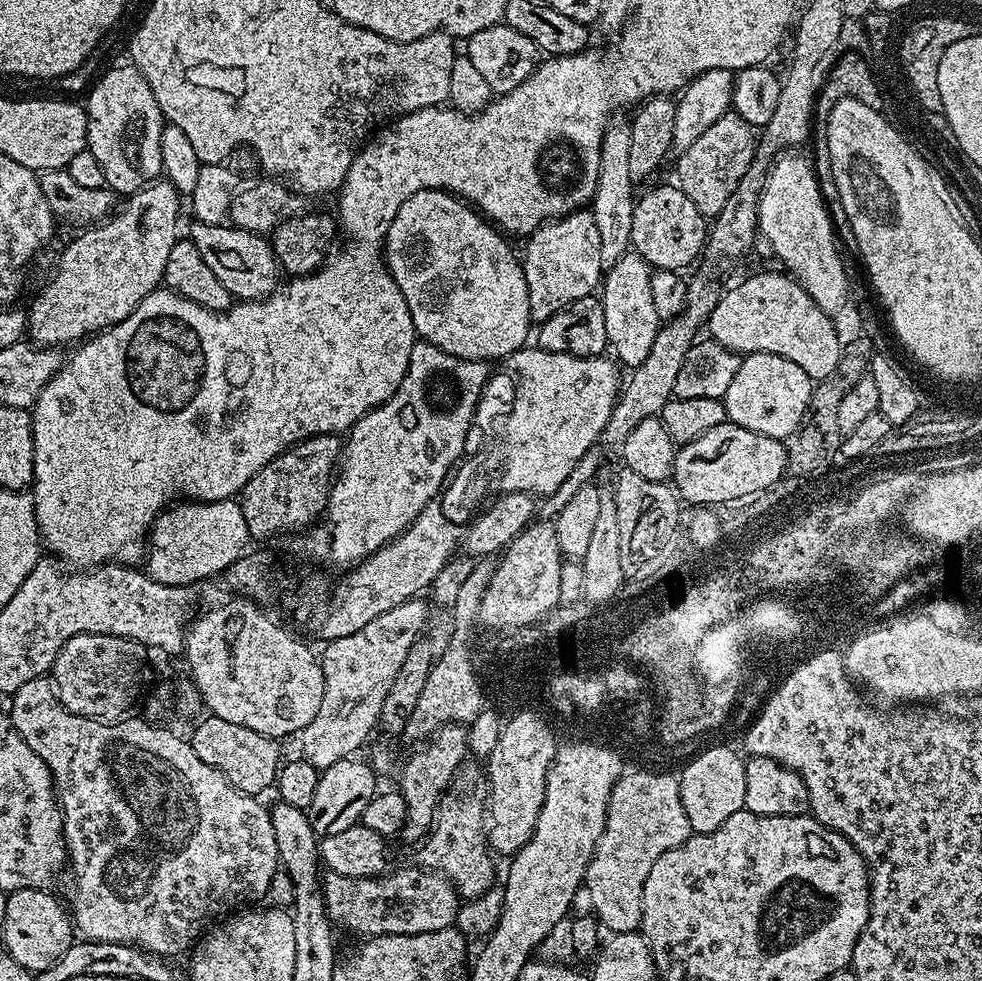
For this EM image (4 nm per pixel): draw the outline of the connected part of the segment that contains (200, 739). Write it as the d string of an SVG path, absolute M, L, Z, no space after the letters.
M211 714L193 730L190 743L194 754L206 762L206 766L214 766L239 792L248 796L259 797L260 792L271 789L276 782L276 774L280 770L282 757L275 739L258 734L258 730L246 730L246 726L238 726L234 722L226 722L226 718L218 718Z

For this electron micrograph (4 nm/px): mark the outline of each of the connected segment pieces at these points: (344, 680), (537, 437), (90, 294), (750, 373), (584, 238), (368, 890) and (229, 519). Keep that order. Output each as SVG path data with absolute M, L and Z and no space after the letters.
M413 598L405 604L400 604L394 610L374 618L374 622L366 622L362 630L354 634L346 634L346 638L327 641L323 645L324 656L319 657L324 675L324 693L322 706L318 706L318 714L314 714L314 722L307 724L300 733L299 755L310 766L318 769L334 766L334 762L342 762L355 757L356 752L368 740L372 731L377 731L382 712L382 702L386 702L386 694L390 694L390 685L394 678L398 678L398 670L402 670L402 662L406 662L406 654L410 654L410 646L421 639L424 623L428 620L428 608L423 604L423 599Z
M525 346L507 357L507 367L514 373L514 395L512 412L506 417L508 437L504 440L501 493L527 492L536 498L549 496L558 490L558 486L562 486L566 474L578 466L578 458L582 458L582 454L586 454L586 450L599 441L622 387L622 376L616 373L617 365L609 360L604 356L554 354L539 346Z
M161 178L133 192L111 218L85 227L81 236L74 237L65 246L48 285L33 298L32 305L27 306L27 339L41 348L60 348L64 344L75 345L89 334L121 324L136 309L138 302L142 302L142 298L161 287L166 258L170 258L170 250L178 239L176 215L180 212L180 200L182 196L176 187L168 179Z
M750 352L741 359L738 374L734 374L730 390L726 390L723 398L724 409L731 423L746 430L754 430L758 434L766 434L775 440L787 441L789 434L804 421L804 416L808 413L813 387L814 381L808 377L806 370L802 370L802 366L798 366L795 362L790 362L790 358L765 352Z
M581 210L553 218L540 225L522 251L526 286L530 290L530 314L533 321L549 320L558 310L570 306L583 296L593 295L601 287L606 271L602 254L598 254L598 225L591 211Z
M423 866L415 867L367 878L325 871L322 876L324 905L333 925L353 932L359 938L430 934L453 927L462 903L461 897L456 895L456 887L439 872Z
M237 499L182 502L157 516L149 533L146 571L162 585L189 587L214 574L221 575L247 551L251 536Z

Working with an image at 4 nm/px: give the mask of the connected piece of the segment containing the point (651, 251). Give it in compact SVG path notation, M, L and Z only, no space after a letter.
M675 183L660 184L641 195L634 206L632 248L653 269L680 272L705 251L710 228L706 217Z

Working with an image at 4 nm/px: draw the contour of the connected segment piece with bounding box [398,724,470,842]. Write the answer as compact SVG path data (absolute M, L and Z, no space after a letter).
M463 724L442 726L427 743L417 747L420 749L405 762L398 784L399 792L406 798L403 839L420 842L432 831L432 824L436 820L436 809L440 807L441 795L449 791L450 785L457 779L456 767L463 762L464 755L469 755L468 733L469 729Z

